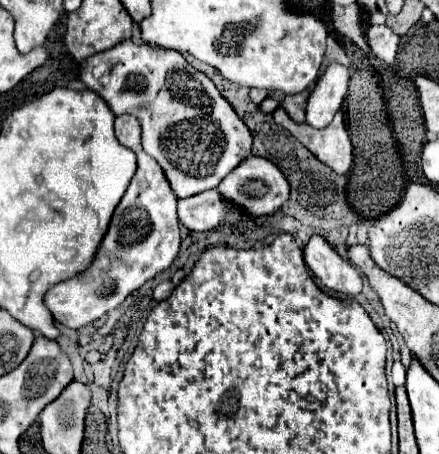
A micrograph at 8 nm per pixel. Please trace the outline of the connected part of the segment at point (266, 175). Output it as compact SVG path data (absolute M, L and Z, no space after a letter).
M248 156L236 170L232 170L220 182L218 192L224 200L236 202L236 206L240 206L240 210L244 210L248 216L260 218L280 210L280 206L288 200L290 188L288 182L284 180L284 174L270 160L264 160L262 156Z

